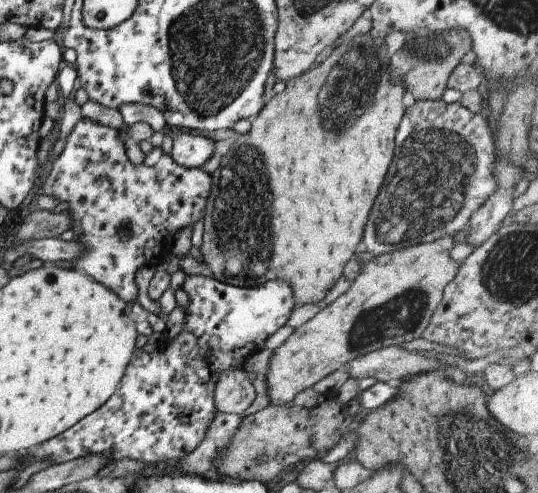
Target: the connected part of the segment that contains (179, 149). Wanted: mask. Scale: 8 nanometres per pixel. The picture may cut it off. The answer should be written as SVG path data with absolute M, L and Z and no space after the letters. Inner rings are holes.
M183 133L176 137L171 158L187 168L199 168L206 163L215 152L216 141L204 135Z

